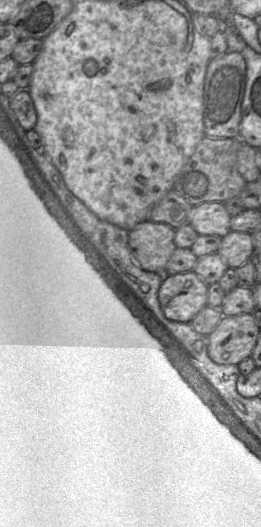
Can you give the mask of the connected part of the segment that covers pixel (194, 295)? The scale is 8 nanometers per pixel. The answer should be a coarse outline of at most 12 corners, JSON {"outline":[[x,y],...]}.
{"outline":[[194,271],[164,275],[166,318],[190,322],[207,306],[208,285]]}

